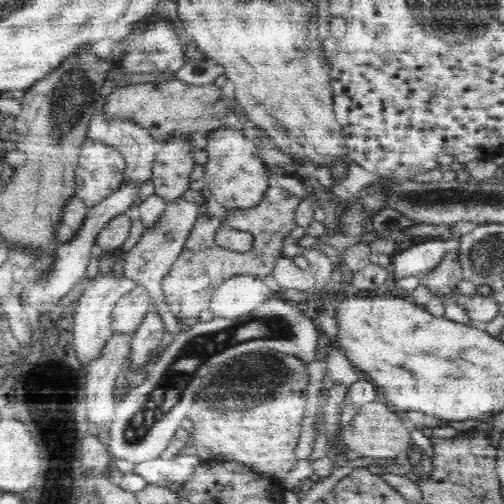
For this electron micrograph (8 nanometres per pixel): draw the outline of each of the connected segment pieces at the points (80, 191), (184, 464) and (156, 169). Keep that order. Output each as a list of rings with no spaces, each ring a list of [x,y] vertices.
[[[87,138],[82,145],[75,169],[75,194],[84,201],[86,207],[97,206],[105,196],[112,194],[123,184],[124,170],[126,161],[120,151],[104,142]]]
[[[176,455],[170,460],[164,460],[162,458],[150,459],[147,461],[139,462],[133,472],[138,473],[148,484],[165,484],[169,480],[172,482],[178,482],[184,484],[191,479],[195,466],[201,463],[201,459],[198,455]]]
[[[174,134],[159,143],[150,179],[155,186],[154,194],[166,203],[180,199],[190,188],[190,174],[197,165],[192,148],[193,139],[181,134]]]

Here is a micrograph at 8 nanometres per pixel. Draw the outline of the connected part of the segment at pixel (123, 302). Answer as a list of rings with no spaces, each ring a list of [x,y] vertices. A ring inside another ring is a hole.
[[[142,285],[136,286],[114,306],[111,317],[113,332],[133,334],[151,307],[150,295]]]

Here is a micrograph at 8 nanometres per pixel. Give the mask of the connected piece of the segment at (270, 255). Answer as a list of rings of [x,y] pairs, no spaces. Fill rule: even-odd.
[[[269,186],[260,204],[255,208],[228,209],[225,225],[250,232],[254,236],[252,249],[244,253],[231,252],[217,246],[215,232],[221,226],[221,221],[209,214],[201,214],[186,240],[182,253],[162,280],[162,287],[167,297],[166,303],[170,307],[171,314],[178,320],[199,317],[204,309],[209,308],[213,290],[227,278],[254,275],[264,279],[270,275],[276,262],[283,257],[284,240],[297,226],[295,210],[300,203],[301,199],[286,189]]]

